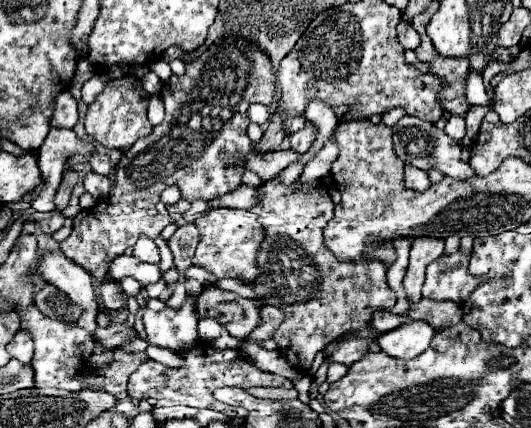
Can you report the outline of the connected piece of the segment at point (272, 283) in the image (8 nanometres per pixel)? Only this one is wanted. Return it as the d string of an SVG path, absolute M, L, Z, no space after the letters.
M270 180L262 186L260 202L252 208L258 216L258 222L264 226L264 240L262 246L256 252L256 266L258 276L254 284L248 284L256 294L268 294L268 304L280 306L284 312L282 324L274 332L274 340L282 354L286 356L288 364L298 370L310 370L312 360L316 352L320 352L326 344L332 340L344 336L352 330L364 330L368 328L368 316L376 310L388 310L396 304L396 292L386 282L386 270L388 266L380 260L362 260L362 262L350 262L342 264L336 260L336 256L326 248L322 238L322 228L332 220L334 202L328 194L328 188L324 182L316 180L312 184L304 184L300 188L296 186L284 186L278 180Z

